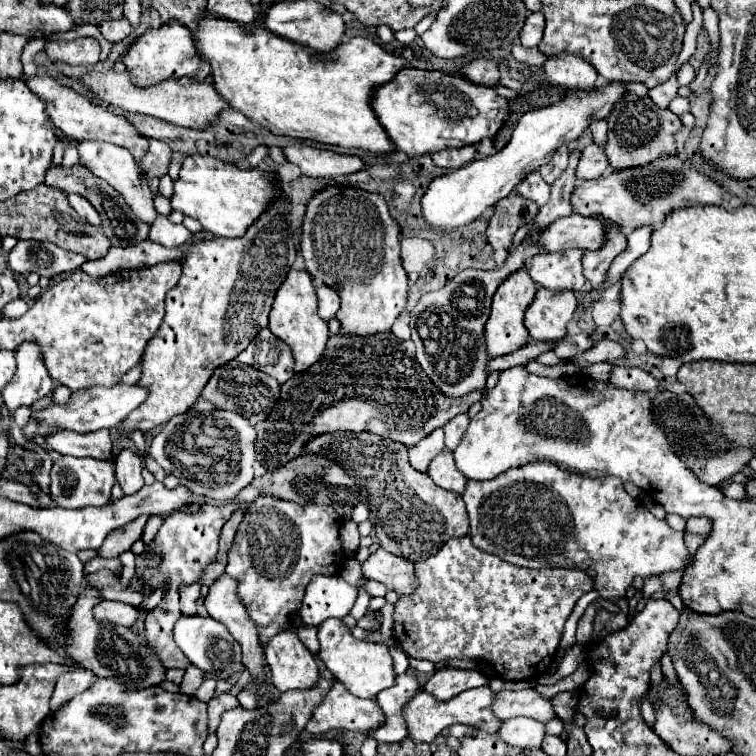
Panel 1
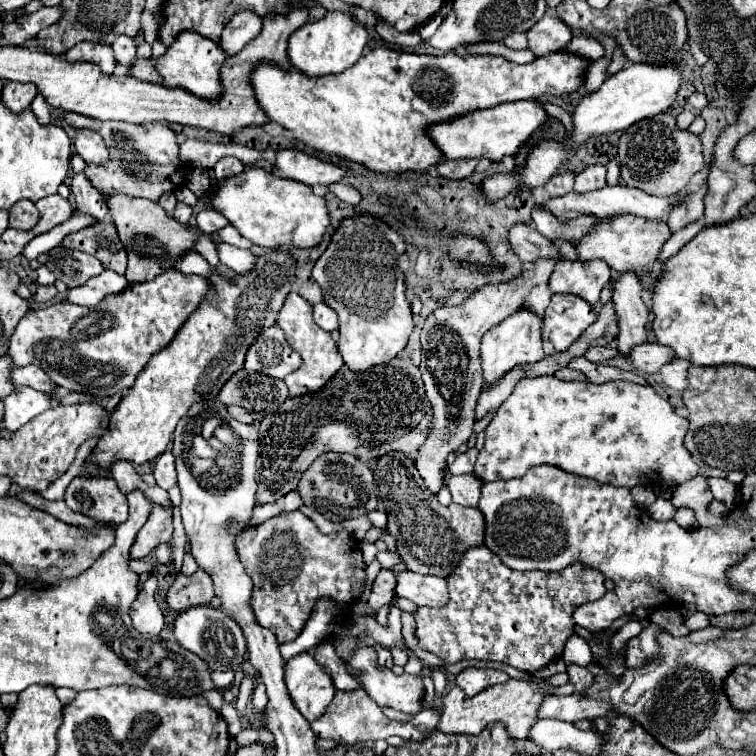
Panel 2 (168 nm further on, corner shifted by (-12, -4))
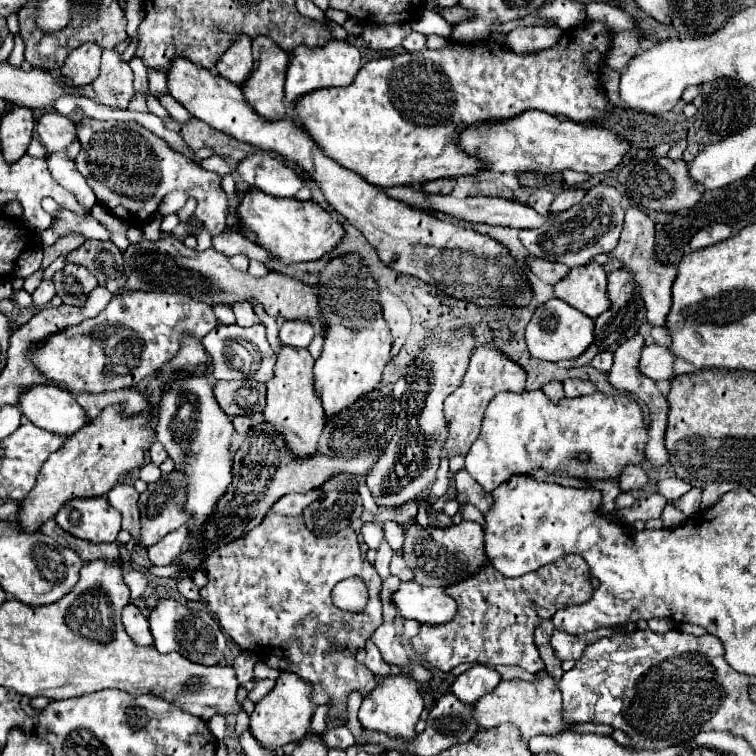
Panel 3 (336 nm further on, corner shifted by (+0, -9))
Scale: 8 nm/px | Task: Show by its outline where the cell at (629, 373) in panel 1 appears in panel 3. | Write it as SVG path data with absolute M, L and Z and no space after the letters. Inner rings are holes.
M568 378L564 380L564 396L586 396L586 394L594 394L596 392L596 384L590 380L580 380L580 378Z

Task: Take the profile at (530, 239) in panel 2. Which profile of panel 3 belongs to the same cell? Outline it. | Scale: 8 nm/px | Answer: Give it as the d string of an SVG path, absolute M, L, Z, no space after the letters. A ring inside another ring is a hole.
M528 256L524 262L526 262L526 268L530 272L534 272L546 284L556 284L558 280L562 280L568 274L568 266L564 266L564 264L552 264L552 262L540 260L536 256Z

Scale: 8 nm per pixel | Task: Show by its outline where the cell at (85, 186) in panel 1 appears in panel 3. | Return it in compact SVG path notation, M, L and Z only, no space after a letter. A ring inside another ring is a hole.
M164 234L160 240L150 242L150 240L140 240L138 244L130 244L124 250L124 276L126 276L126 284L124 288L120 288L120 294L124 292L132 292L132 290L154 290L154 292L182 292L188 294L190 298L198 300L198 302L206 302L206 304L228 304L232 306L236 300L258 300L264 304L266 312L272 318L286 318L286 320L296 320L296 318L306 318L312 320L318 328L322 328L322 318L320 318L320 310L318 310L318 296L316 290L312 286L304 286L300 280L270 272L266 278L252 278L248 272L238 272L234 268L230 268L230 262L224 254L220 254L214 248L208 250L194 250L184 246L182 238L176 238L172 234Z

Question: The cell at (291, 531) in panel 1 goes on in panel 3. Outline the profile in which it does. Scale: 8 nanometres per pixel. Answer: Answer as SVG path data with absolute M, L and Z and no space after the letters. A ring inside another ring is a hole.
M266 516L252 532L242 536L240 540L232 540L216 548L208 556L206 564L208 584L200 588L200 596L206 598L208 608L216 614L218 624L224 628L226 636L230 636L242 650L254 652L258 656L286 656L290 658L290 672L296 672L302 680L312 682L312 702L324 704L326 700L334 700L334 708L328 714L328 720L346 714L346 698L352 690L360 690L364 696L374 688L374 674L368 672L366 666L358 666L354 654L370 634L382 624L382 604L378 598L380 592L380 576L374 566L362 560L358 550L358 540L354 530L346 528L344 532L332 536L314 536L302 516ZM344 578L362 578L368 586L368 604L364 612L340 612L340 608L332 602L332 588L336 582Z

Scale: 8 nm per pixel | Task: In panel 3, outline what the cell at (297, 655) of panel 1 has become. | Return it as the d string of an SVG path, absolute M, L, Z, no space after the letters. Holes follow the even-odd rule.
M280 672L274 690L266 698L262 698L256 704L254 712L250 714L250 728L256 740L268 750L274 750L294 740L302 740L310 732L310 722L316 710L310 694L312 694L312 684L300 680L294 672Z

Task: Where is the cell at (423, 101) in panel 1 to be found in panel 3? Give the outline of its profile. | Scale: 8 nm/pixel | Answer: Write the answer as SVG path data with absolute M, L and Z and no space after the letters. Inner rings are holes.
M526 110L522 116L514 116L508 120L480 122L472 128L466 128L456 138L456 146L470 158L480 160L490 170L498 172L562 172L566 168L598 174L608 172L616 164L620 164L624 152L628 150L628 142L616 136L610 130L602 128L586 128L582 124L560 120L552 114L544 114L542 110Z

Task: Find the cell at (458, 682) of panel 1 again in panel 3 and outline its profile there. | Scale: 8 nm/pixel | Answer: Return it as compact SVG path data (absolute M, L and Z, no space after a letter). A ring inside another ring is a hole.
M474 664L470 670L460 674L452 684L452 694L458 696L460 702L472 704L486 692L492 692L500 682L500 674L490 666Z

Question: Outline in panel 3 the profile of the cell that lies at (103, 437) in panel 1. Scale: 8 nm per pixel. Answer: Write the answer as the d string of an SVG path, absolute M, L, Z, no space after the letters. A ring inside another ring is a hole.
M116 484L108 494L108 502L122 514L122 530L128 530L136 542L140 538L140 514L138 514L138 492L130 484Z

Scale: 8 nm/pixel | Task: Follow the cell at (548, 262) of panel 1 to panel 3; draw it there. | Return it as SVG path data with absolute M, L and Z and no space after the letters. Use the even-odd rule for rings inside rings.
M590 262L586 266L572 268L564 280L556 282L554 296L578 308L586 316L596 318L610 306L606 298L606 282L602 266Z

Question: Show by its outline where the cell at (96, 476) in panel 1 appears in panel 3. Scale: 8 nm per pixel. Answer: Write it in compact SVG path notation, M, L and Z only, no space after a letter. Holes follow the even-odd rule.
M104 496L68 500L54 520L66 532L92 542L114 542L120 532L120 514Z

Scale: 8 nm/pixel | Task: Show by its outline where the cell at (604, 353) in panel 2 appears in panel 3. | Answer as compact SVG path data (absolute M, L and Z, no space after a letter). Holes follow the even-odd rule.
M600 352L600 354L596 354L590 364L592 364L594 368L598 368L598 370L608 372L610 366L612 366L612 352Z

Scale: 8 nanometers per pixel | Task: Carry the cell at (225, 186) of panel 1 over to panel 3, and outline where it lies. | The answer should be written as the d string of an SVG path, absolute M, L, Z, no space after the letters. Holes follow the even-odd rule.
M256 188L242 194L236 216L240 220L240 232L254 234L256 242L270 254L270 258L276 258L282 264L318 260L344 236L340 222L314 200L300 202L296 198L268 196Z

